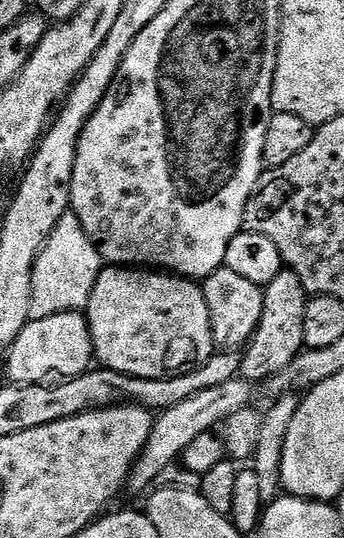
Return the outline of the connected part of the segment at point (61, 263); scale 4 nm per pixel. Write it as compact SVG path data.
M70 211L65 213L47 243L40 249L32 268L31 301L29 320L37 321L50 315L81 312L88 306L94 283L104 268L100 252L82 229L78 217Z

